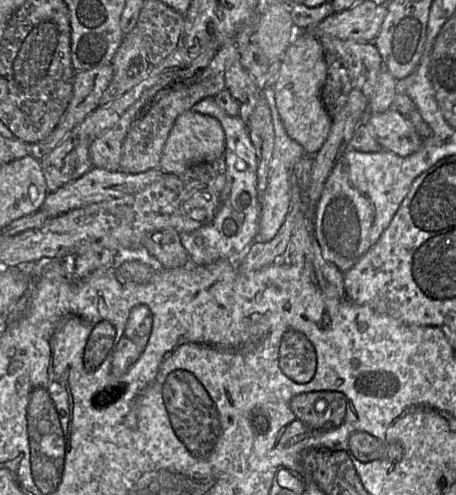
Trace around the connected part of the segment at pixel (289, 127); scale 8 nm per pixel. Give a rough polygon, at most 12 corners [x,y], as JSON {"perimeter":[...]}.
{"perimeter":[[296,31],[273,86],[287,135],[314,156],[332,122],[319,38]]}

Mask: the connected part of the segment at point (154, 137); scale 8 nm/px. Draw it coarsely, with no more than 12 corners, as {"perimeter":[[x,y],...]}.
{"perimeter":[[223,74],[163,89],[131,124],[117,171],[159,168],[176,118]]}

